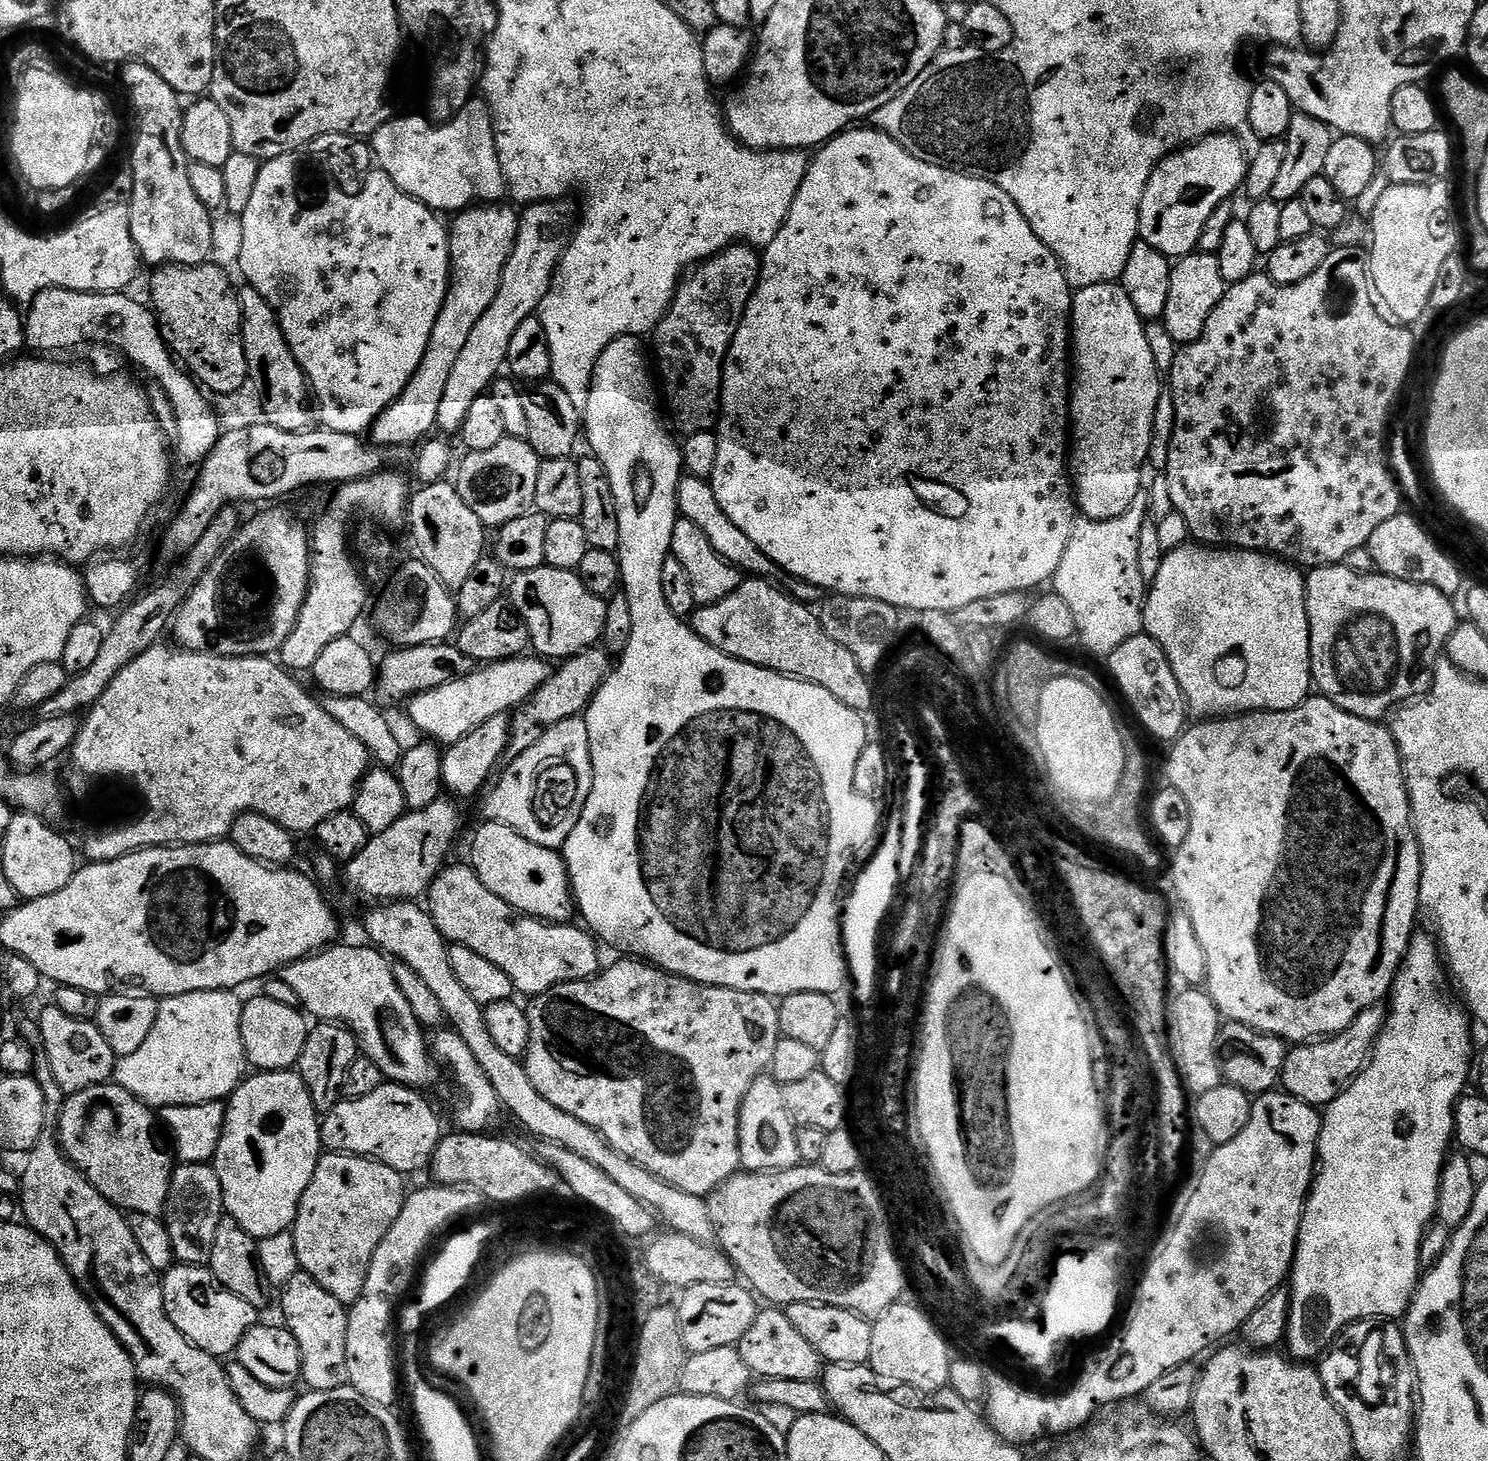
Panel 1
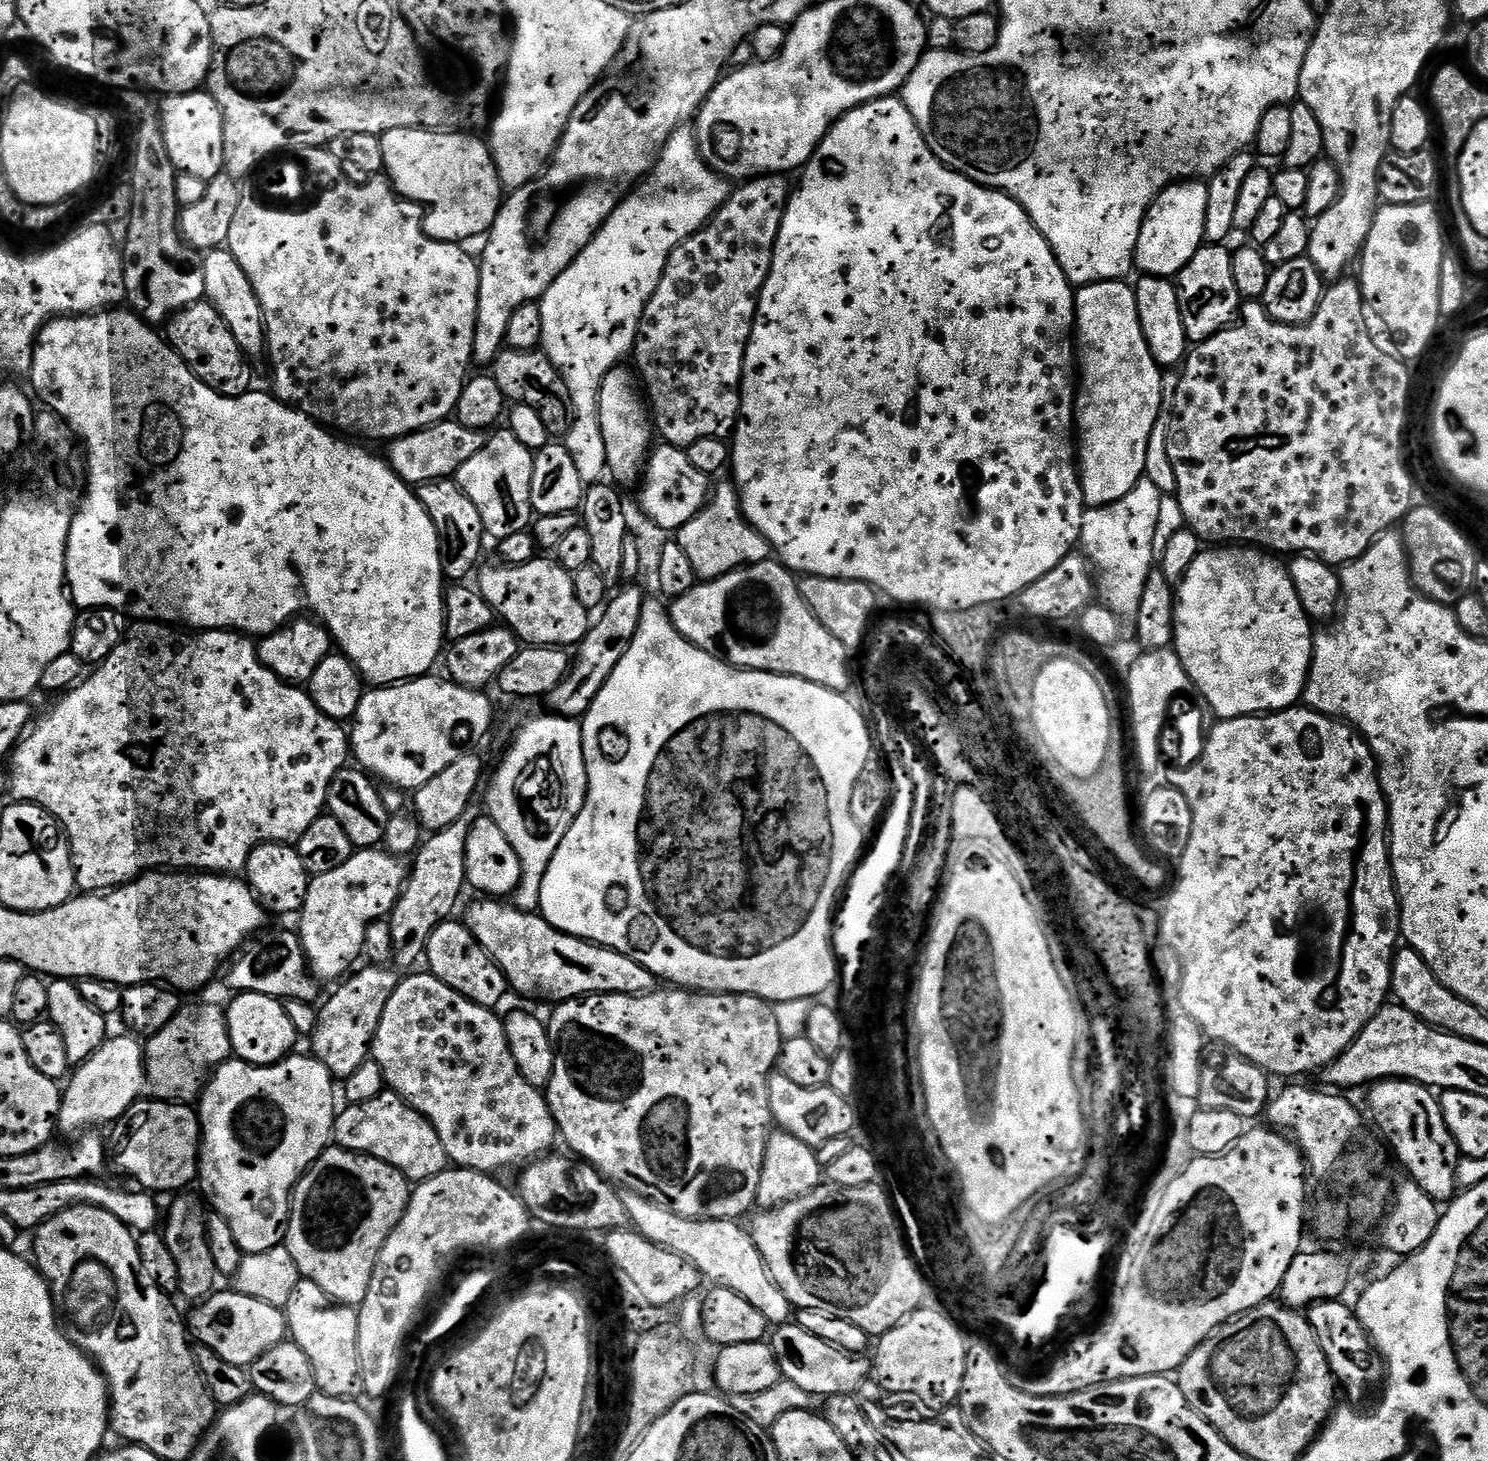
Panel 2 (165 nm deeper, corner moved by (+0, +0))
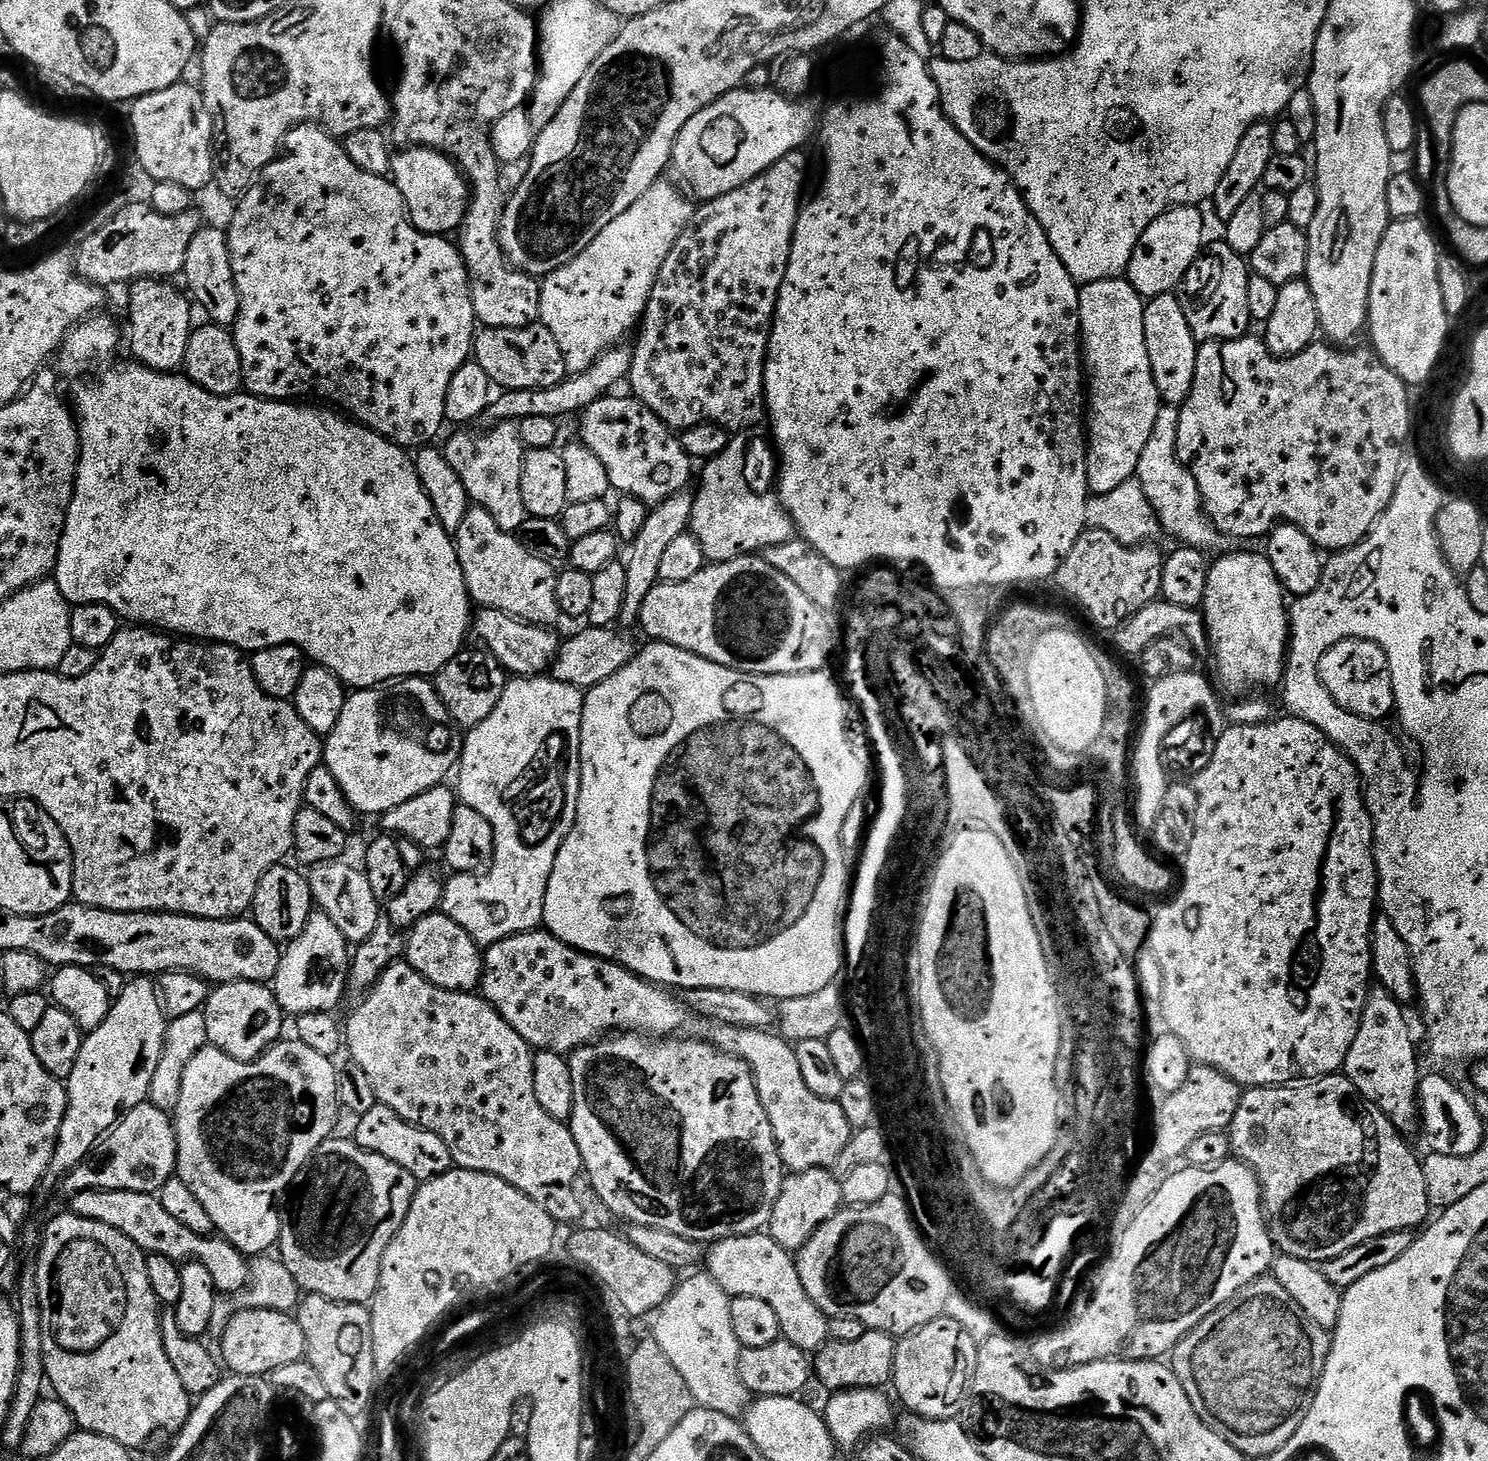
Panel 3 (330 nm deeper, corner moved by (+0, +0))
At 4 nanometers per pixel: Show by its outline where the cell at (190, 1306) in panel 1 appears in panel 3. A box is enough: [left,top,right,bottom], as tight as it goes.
[219,1308,306,1377]

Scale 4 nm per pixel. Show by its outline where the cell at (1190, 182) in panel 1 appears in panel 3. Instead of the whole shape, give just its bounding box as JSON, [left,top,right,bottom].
[1126,204,1205,298]

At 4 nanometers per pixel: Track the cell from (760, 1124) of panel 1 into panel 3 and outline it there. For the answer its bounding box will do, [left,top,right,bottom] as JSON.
[766,1168,845,1253]

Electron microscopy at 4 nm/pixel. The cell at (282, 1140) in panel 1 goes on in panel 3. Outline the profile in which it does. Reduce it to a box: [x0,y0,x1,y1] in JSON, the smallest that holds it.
[174,1038,342,1258]

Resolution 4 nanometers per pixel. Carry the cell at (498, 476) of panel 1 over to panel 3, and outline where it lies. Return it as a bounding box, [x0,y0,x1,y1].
[442,422,529,533]

